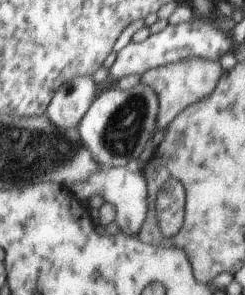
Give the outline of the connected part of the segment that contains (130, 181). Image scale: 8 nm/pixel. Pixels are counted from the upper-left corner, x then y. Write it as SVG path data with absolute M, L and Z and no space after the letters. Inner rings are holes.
M111 167L101 168L95 175L89 176L85 182L79 182L71 186L73 194L82 199L90 199L93 196L100 195L104 202L109 202L111 206L115 206L116 223L123 234L129 236L138 236L143 222L147 216L147 188L145 188L145 178L141 170L131 167Z

